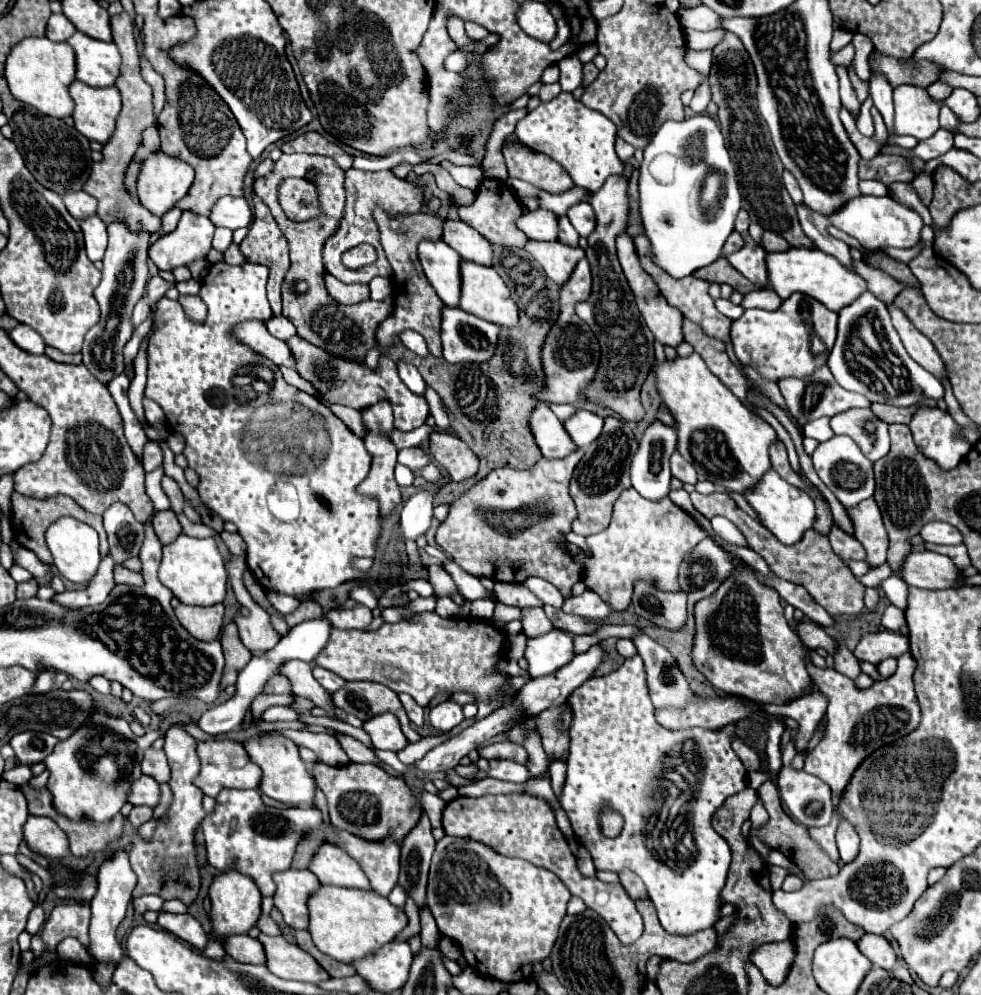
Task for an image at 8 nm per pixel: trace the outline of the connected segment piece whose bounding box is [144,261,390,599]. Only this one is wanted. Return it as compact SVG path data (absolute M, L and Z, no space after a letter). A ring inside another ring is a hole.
M224 261L214 263L200 289L200 297L208 305L208 317L204 323L188 319L178 301L170 301L166 297L160 299L154 313L154 323L158 323L158 329L150 339L148 383L144 393L162 407L166 425L184 437L184 457L188 459L190 469L194 469L200 477L200 499L224 521L236 523L238 533L248 545L248 569L256 577L262 573L266 589L286 595L300 595L332 589L346 581L358 581L366 583L372 589L372 595L380 599L390 587L388 580L376 578L368 583L370 575L366 571L353 568L353 573L346 573L346 567L350 567L354 557L374 557L374 545L380 531L378 501L356 493L356 487L364 481L372 463L364 441L342 421L338 421L338 417L334 417L334 413L330 413L330 409L316 397L290 387L282 379L278 365L228 335L238 321L270 319L272 309L266 299L266 281L268 269L264 265L244 263L232 267ZM266 403L302 403L298 407L308 403L308 409L286 409L284 413L270 411L268 415L254 419L254 409ZM316 413L320 415L318 419L314 419Z

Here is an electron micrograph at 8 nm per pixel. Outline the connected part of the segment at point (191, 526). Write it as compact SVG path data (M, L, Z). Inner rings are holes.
M180 513L180 515L178 515L178 519L180 519L182 527L184 527L184 533L188 533L188 535L194 535L194 537L214 537L214 535L216 535L216 531L212 531L210 527L188 521L188 519L184 517L184 513Z

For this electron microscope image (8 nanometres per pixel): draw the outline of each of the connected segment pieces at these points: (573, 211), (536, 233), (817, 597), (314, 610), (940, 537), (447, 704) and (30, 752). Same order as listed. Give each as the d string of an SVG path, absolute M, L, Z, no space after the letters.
M576 203L566 211L566 215L582 237L588 237L594 231L596 221L594 221L594 211L592 211L590 203Z
M546 209L524 211L522 217L518 217L518 229L522 229L528 239L554 241L558 237L558 219Z
M692 491L690 499L692 499L692 505L706 519L712 519L716 515L722 515L722 517L730 519L742 531L748 547L752 551L756 551L768 563L768 567L772 569L774 575L778 575L778 577L782 577L790 583L806 587L806 591L812 595L812 599L818 605L822 605L830 615L858 615L864 609L864 601L862 601L864 599L864 587L854 579L852 571L832 551L828 537L810 529L810 531L804 533L802 541L786 547L772 533L768 533L756 519L752 519L748 513L744 513L728 493L716 491L712 495L700 495L700 493Z
M306 601L306 603L300 603L292 613L286 615L286 623L292 627L302 621L310 621L310 619L318 619L318 617L324 617L322 607L314 601Z
M926 523L920 531L922 539L928 543L940 543L940 545L958 545L962 543L962 535L958 533L956 527L948 525L948 523Z
M444 701L430 711L430 723L432 723L432 727L436 727L440 731L450 731L456 725L460 725L462 721L464 721L462 705L454 703L454 701Z
M24 731L10 739L10 745L22 765L42 763L54 751L56 743L58 739L54 735L38 731Z

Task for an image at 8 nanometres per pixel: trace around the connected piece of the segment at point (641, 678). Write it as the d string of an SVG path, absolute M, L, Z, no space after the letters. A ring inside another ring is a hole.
M638 655L624 661L624 665L610 675L590 677L572 693L568 703L572 705L574 721L570 727L570 755L566 763L568 775L558 801L572 823L574 835L592 853L596 869L614 873L622 869L634 871L644 881L658 911L658 919L668 933L690 935L706 927L714 927L722 907L720 891L730 867L730 847L712 829L710 821L712 815L722 807L722 801L726 801L726 797L740 793L746 787L746 767L732 749L732 735L738 735L736 727L730 724L720 731L702 727L670 731L662 727L654 719L654 705L646 687L646 671L642 665L642 657ZM664 767L680 771L686 783L688 773L702 775L702 779L692 785L690 797L684 801L680 813L678 799L668 803L668 791L664 793ZM606 801L610 801L612 807L618 809L618 813L624 817L624 829L616 839L606 839L598 825L600 805Z

